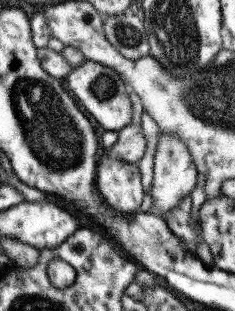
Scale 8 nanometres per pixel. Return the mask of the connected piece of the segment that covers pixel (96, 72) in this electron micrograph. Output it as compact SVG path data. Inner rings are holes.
M84 60L77 68L66 76L69 92L77 98L77 102L85 108L85 112L95 118L97 124L105 131L118 131L132 122L131 99L128 97L125 82L111 67Z

